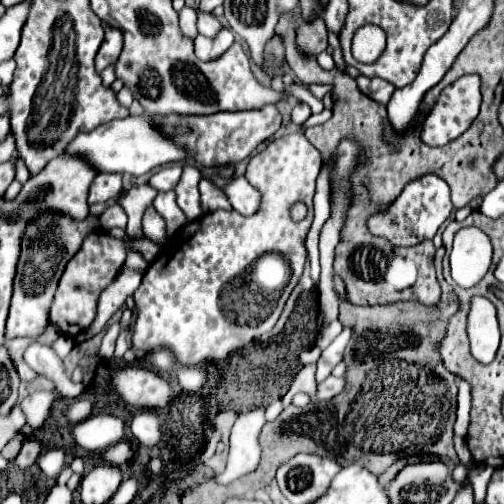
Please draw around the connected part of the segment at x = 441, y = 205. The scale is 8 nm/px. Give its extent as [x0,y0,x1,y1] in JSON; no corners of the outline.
[367,175,453,247]

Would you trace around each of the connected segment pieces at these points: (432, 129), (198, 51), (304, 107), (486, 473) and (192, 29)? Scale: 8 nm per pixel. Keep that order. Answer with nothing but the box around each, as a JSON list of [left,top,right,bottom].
[[421,75,481,147],[195,27,235,61],[291,103,311,125],[471,465,495,503],[179,5,197,39]]

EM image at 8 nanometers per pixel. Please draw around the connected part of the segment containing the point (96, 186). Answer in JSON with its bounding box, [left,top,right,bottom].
[87,173,121,205]

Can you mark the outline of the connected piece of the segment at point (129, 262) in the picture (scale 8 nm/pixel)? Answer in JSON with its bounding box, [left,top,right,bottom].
[125,251,147,273]

